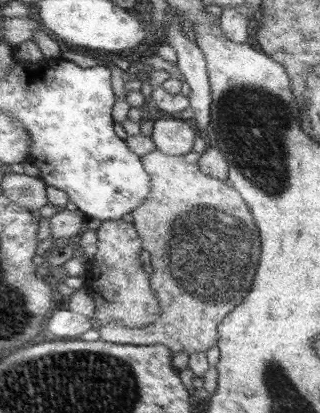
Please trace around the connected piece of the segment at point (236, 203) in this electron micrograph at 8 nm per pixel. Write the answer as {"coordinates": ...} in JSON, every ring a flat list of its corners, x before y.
{"coordinates":[[160,150,154,151,141,157,144,162,146,171,150,174,153,190,149,198,131,215,134,217,133,224,137,226,138,233,141,234,141,238,144,241,144,249,150,253,151,265,153,267,153,274,151,275,152,289,157,294,158,301,161,302,162,313,158,318,158,321,154,321,152,325,142,327,142,329,130,329,124,325,118,325,113,323,106,325,99,329,102,341,110,341,114,344,122,343,124,345,166,345,171,351,173,356,176,353,185,352,188,356,194,354,202,354,202,352,208,353,208,351,214,348,214,345,220,341,220,328,222,321,226,320,226,317,230,315,231,311,234,311,239,305,243,304,246,296,252,291,255,284,255,277,259,271,259,265,261,264,261,255,263,252,263,239,261,238,261,230,255,220,254,213,251,207,246,203,246,200,242,197,242,194,229,182,212,177,210,174,205,174,199,165,201,155,195,152,190,152,178,156,166,155]]}

